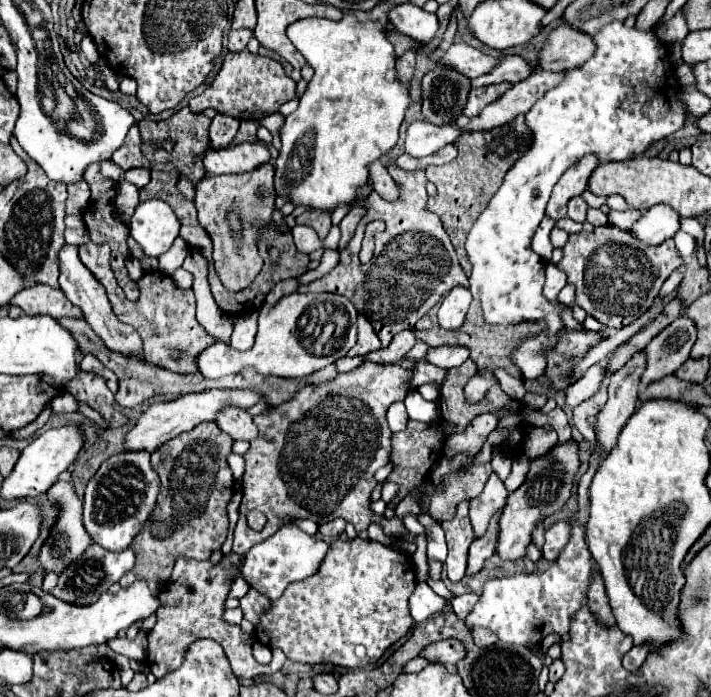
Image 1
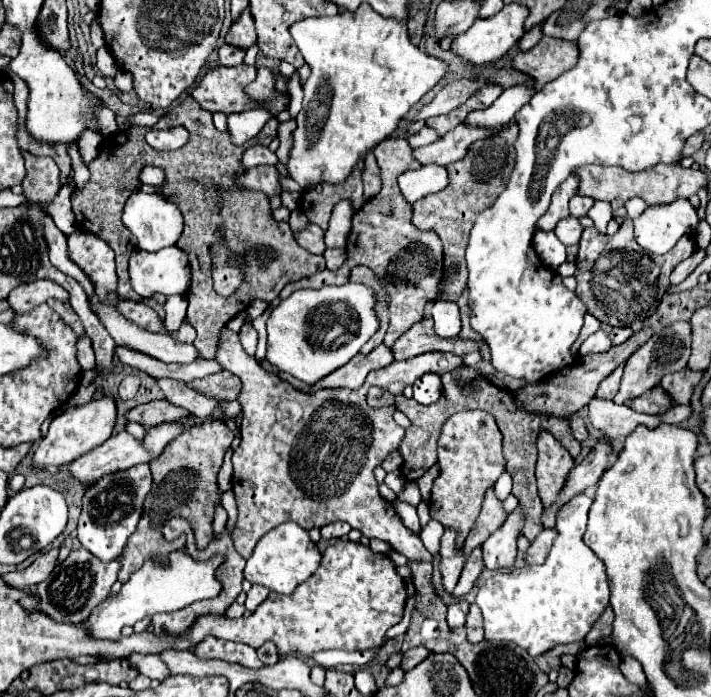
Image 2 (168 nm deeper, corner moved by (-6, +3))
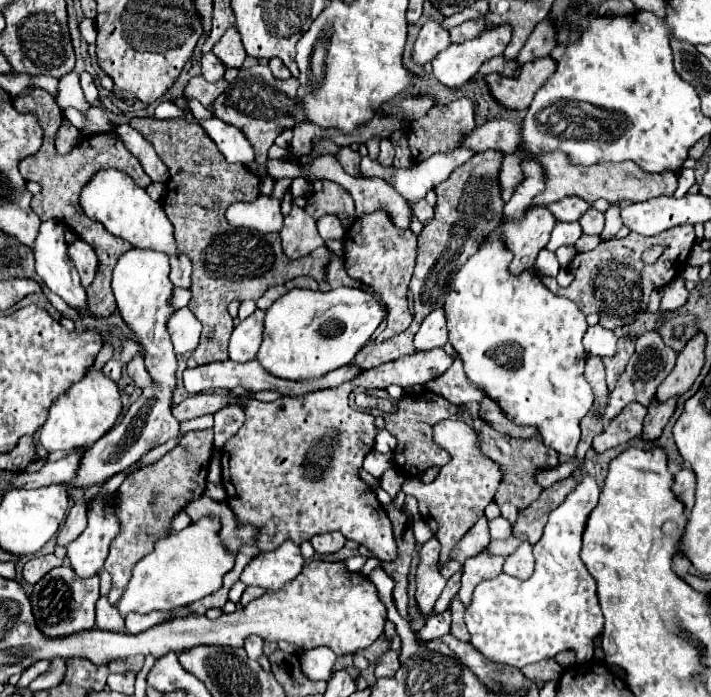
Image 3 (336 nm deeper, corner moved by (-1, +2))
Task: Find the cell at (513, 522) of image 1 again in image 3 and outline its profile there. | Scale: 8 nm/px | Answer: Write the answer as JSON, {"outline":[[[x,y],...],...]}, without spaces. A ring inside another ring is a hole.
{"outline":[[[481,552],[479,556],[473,556],[463,562],[463,576],[461,576],[461,590],[459,590],[459,600],[467,608],[471,602],[473,588],[489,578],[495,578],[501,574],[503,566],[503,556],[489,556],[487,552]]]}

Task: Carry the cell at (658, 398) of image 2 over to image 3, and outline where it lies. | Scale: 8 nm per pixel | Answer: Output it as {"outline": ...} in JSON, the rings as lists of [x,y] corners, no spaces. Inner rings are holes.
{"outline":[[[637,402],[625,406],[623,412],[617,418],[613,418],[609,422],[609,426],[605,426],[605,432],[593,438],[593,450],[597,454],[601,454],[609,448],[615,448],[623,442],[637,438],[641,434],[641,428],[643,428],[645,414],[647,414],[647,408],[637,404]]]}

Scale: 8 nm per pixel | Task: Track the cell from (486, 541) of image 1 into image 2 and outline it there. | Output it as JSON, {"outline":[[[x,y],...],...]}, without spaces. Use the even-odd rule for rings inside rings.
{"outline":[[[476,547],[476,549],[470,553],[470,557],[466,559],[464,571],[462,571],[460,581],[458,581],[456,589],[452,591],[452,595],[454,595],[454,597],[462,597],[462,595],[466,595],[466,593],[472,589],[472,585],[476,583],[476,579],[480,577],[480,573],[482,573],[482,571],[484,571],[482,547]]]}

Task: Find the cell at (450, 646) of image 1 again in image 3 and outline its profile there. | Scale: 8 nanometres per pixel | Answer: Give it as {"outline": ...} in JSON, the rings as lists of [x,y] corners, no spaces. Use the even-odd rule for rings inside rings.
{"outline":[[[387,650],[375,664],[375,676],[377,678],[383,678],[383,676],[391,678],[397,672],[397,668],[399,668],[399,654],[393,650]]]}

